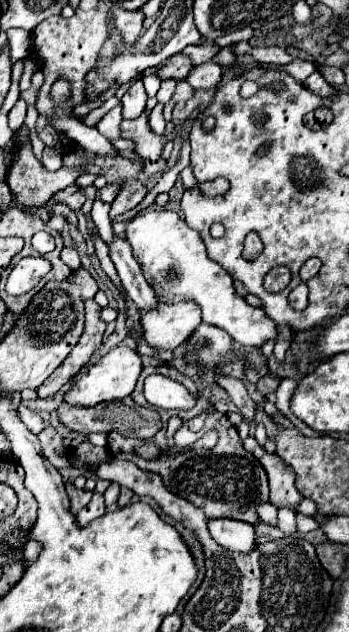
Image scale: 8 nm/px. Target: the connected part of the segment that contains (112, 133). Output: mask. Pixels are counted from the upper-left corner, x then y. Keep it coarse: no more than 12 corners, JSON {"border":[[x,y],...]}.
{"border":[[114,107],[100,123],[98,131],[108,139],[120,139],[122,109]]}

